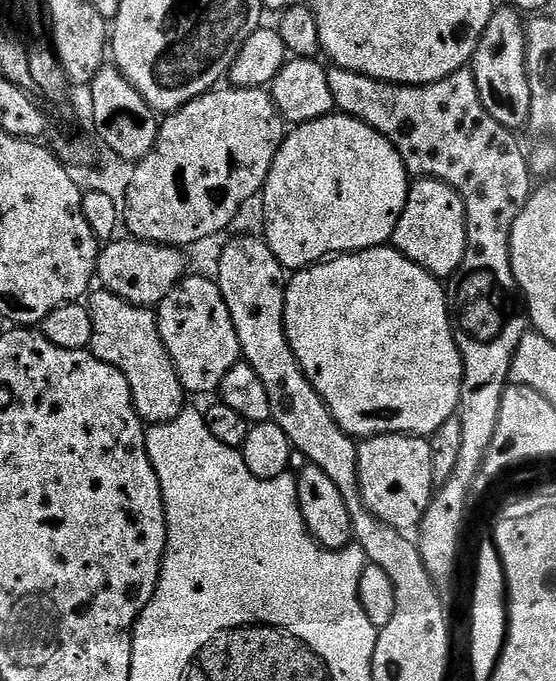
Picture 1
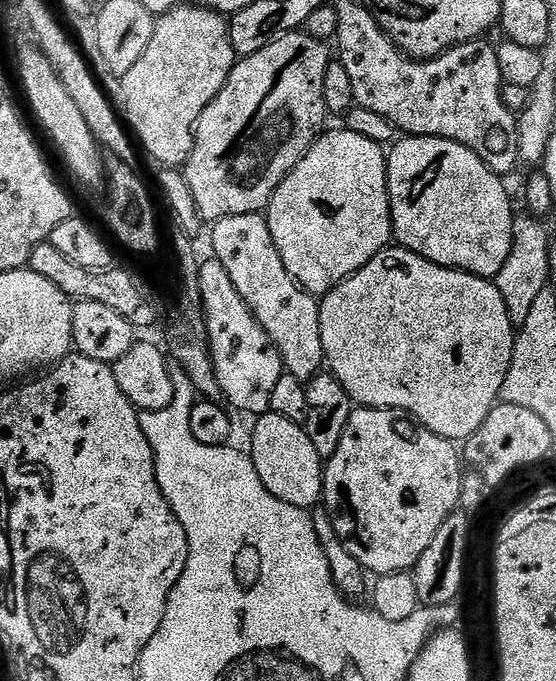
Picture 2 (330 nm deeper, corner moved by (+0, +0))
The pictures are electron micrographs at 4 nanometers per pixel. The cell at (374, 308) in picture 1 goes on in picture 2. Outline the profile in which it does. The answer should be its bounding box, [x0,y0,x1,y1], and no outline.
[320,246,517,442]

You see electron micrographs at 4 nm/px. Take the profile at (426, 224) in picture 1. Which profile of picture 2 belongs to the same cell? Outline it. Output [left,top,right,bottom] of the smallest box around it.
[387,136,517,278]

